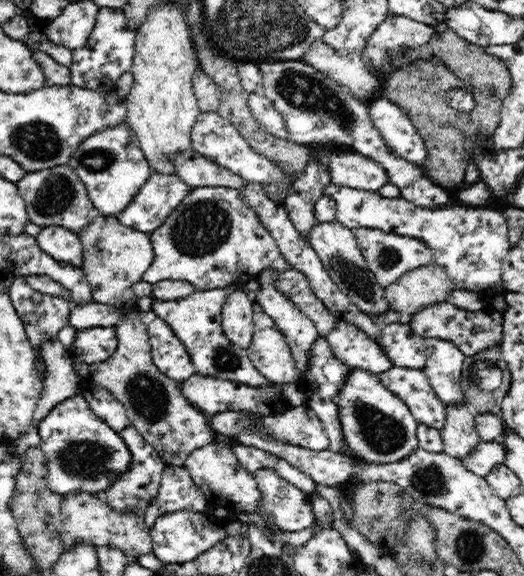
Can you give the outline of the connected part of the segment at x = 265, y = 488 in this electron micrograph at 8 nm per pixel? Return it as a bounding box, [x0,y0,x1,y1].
[253,468,315,532]

